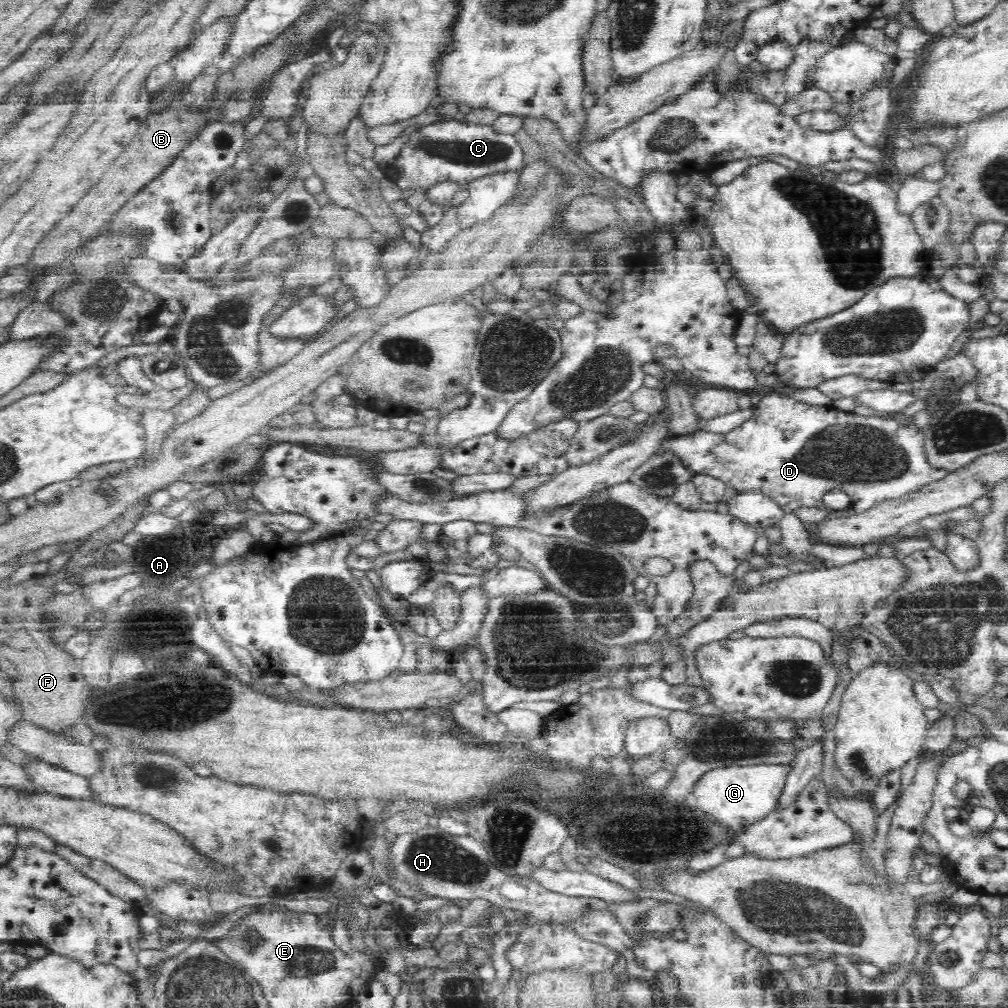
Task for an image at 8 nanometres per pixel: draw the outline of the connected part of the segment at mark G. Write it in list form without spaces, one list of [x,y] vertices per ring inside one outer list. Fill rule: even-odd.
[[[790,765],[728,766],[706,772],[696,782],[692,793],[700,810],[739,831],[740,826],[758,822],[778,808],[790,771]]]

